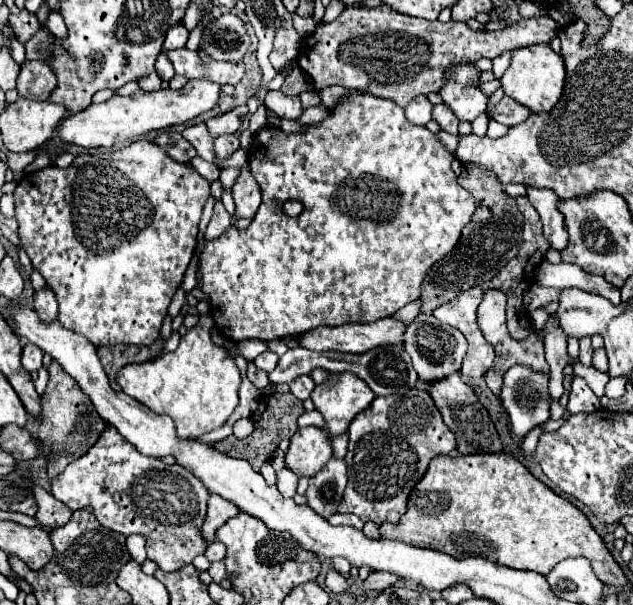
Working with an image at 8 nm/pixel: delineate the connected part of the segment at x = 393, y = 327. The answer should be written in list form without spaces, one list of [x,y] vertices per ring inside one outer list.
[[[381,318],[371,324],[345,324],[345,326],[321,326],[299,338],[299,344],[307,350],[325,352],[351,352],[361,354],[377,346],[401,344],[407,326],[397,318]]]

